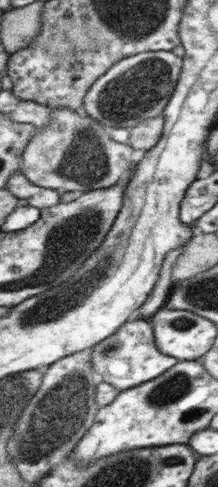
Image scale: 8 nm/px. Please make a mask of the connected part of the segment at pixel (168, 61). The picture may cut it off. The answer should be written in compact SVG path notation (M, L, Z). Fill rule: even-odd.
M171 51L142 52L115 63L95 85L88 90L84 109L88 117L94 117L110 128L131 128L148 118L163 113L182 73L183 58Z

